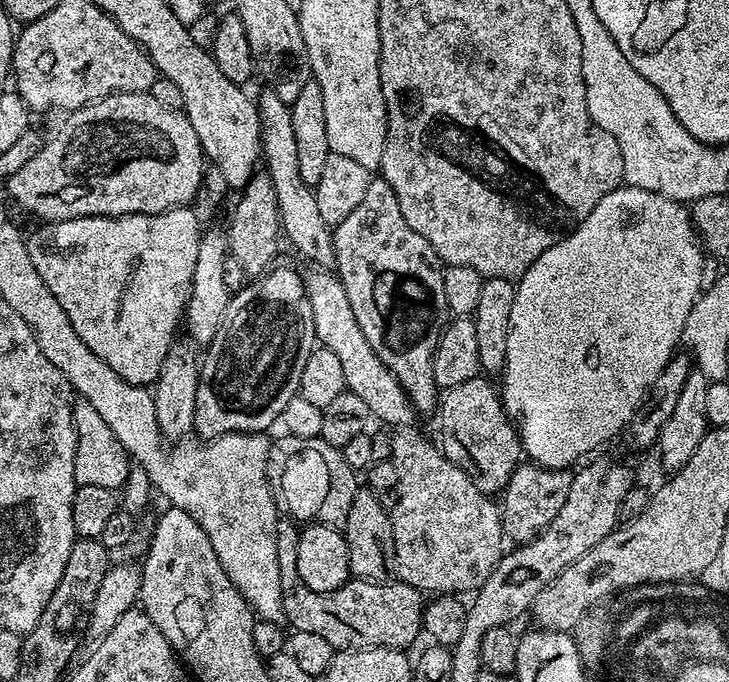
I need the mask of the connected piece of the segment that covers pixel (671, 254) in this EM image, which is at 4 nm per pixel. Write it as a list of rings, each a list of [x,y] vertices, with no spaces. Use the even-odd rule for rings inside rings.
[[[621,186],[606,194],[606,198],[602,198],[602,202],[598,202],[598,206],[590,210],[590,214],[568,235],[567,240],[550,246],[550,250],[539,256],[530,266],[530,270],[526,270],[526,274],[522,274],[515,281],[516,293],[514,306],[510,310],[506,358],[502,369],[504,385],[501,383],[498,391],[504,408],[508,411],[509,420],[518,426],[523,455],[531,463],[539,464],[541,468],[571,469],[577,462],[592,454],[587,452],[602,447],[607,440],[614,439],[619,432],[621,435],[627,429],[644,404],[644,397],[654,386],[658,374],[662,374],[666,362],[670,362],[677,355],[676,346],[681,343],[686,318],[690,317],[691,308],[695,306],[705,283],[704,260],[706,261],[706,253],[696,234],[696,227],[692,225],[692,213],[681,201],[671,200],[663,194],[654,194],[650,190]]]

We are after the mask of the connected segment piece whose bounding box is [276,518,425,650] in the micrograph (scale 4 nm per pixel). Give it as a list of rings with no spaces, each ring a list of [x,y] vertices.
[[[280,518],[276,522],[276,541],[278,542],[278,574],[282,574],[282,606],[284,607],[284,619],[290,625],[293,624],[300,634],[314,634],[320,640],[330,642],[333,650],[347,650],[350,648],[399,648],[401,650],[408,650],[408,647],[416,640],[416,635],[421,635],[422,621],[424,618],[425,601],[422,599],[422,594],[409,584],[402,584],[399,582],[389,582],[386,584],[375,584],[374,582],[366,582],[365,580],[358,580],[355,578],[349,579],[347,584],[343,584],[338,590],[333,592],[315,592],[310,590],[310,586],[306,586],[302,582],[302,578],[296,569],[296,537],[298,535],[298,528],[291,519]]]

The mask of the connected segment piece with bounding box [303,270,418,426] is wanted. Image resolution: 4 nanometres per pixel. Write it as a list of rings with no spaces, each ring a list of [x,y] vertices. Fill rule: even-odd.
[[[308,270],[303,273],[304,295],[310,302],[310,310],[314,314],[314,330],[319,347],[331,350],[342,366],[342,378],[347,391],[358,394],[366,406],[370,406],[373,417],[378,421],[385,420],[392,426],[408,426],[418,416],[412,407],[410,398],[402,390],[402,386],[386,366],[382,366],[382,358],[374,354],[370,342],[366,342],[366,334],[358,327],[354,318],[354,310],[350,306],[350,298],[346,298],[346,290],[339,276],[332,270]]]

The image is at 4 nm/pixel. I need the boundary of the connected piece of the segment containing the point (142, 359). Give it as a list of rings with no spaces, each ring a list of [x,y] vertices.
[[[191,207],[171,208],[169,212],[159,212],[153,216],[87,216],[86,218],[74,218],[73,220],[53,220],[41,223],[40,229],[31,237],[27,237],[26,243],[30,262],[34,262],[34,270],[38,270],[42,282],[50,286],[50,294],[62,302],[62,310],[66,310],[66,318],[70,318],[70,326],[74,326],[74,334],[98,354],[126,382],[141,386],[152,386],[162,370],[162,362],[166,354],[172,349],[177,339],[176,327],[181,327],[182,317],[186,312],[186,305],[190,298],[192,279],[194,278],[194,261],[198,259],[198,242],[202,235],[200,220],[192,213]]]

